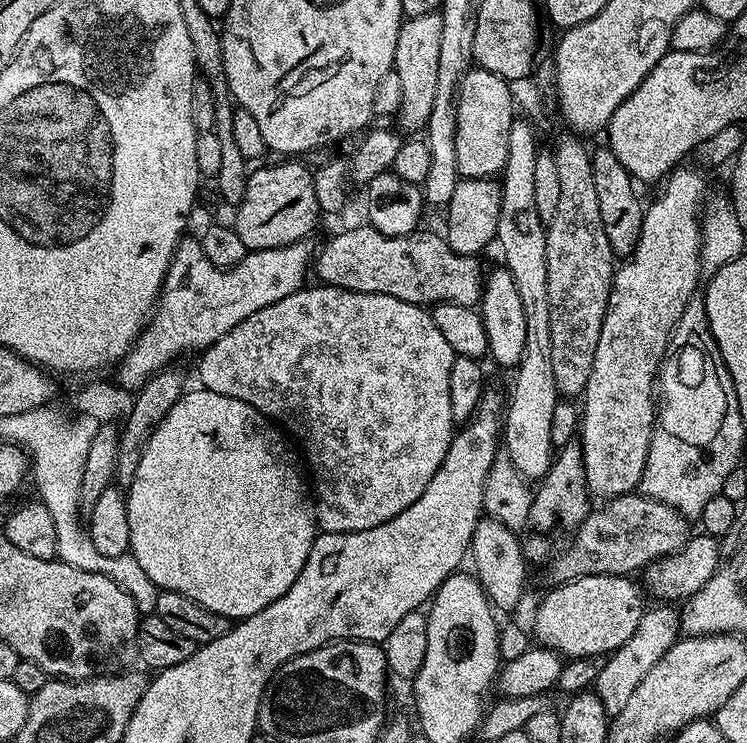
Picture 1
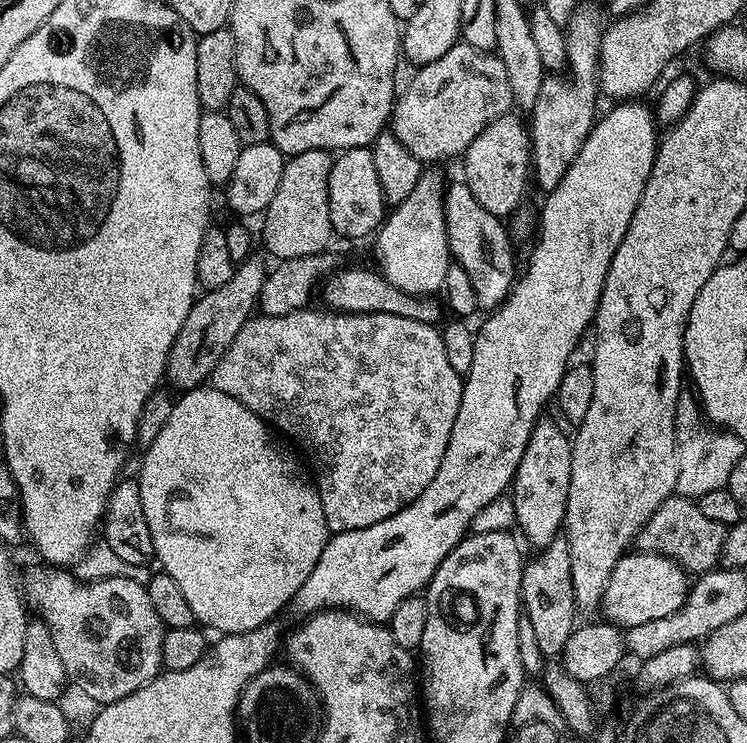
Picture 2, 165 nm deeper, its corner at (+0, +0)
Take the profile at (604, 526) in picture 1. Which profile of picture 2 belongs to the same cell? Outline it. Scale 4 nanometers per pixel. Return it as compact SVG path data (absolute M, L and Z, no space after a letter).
M673 494L662 502L662 506L658 506L658 510L654 510L654 514L650 514L650 518L637 534L634 544L639 551L657 552L675 560L685 572L699 574L711 572L720 564L727 533L728 528L725 525L713 522L711 518L706 518L706 514L702 514L695 499Z

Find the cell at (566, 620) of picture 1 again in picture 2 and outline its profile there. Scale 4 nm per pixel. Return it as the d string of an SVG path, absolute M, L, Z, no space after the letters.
M629 551L614 566L610 578L606 582L604 597L600 599L599 611L604 612L603 619L627 630L634 626L642 626L642 622L654 622L654 618L666 618L666 614L674 614L688 597L690 587L689 573L685 572L675 560L666 558L657 552Z

